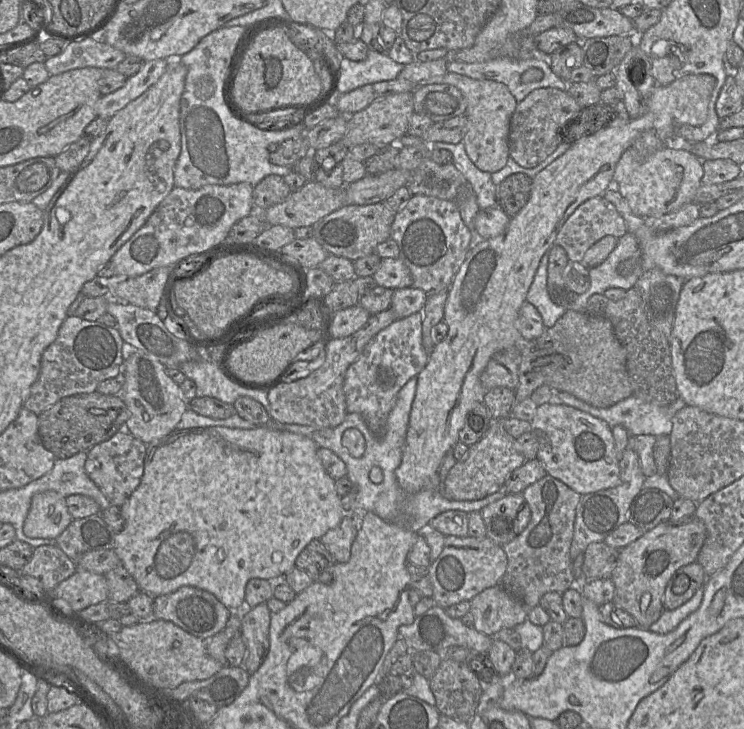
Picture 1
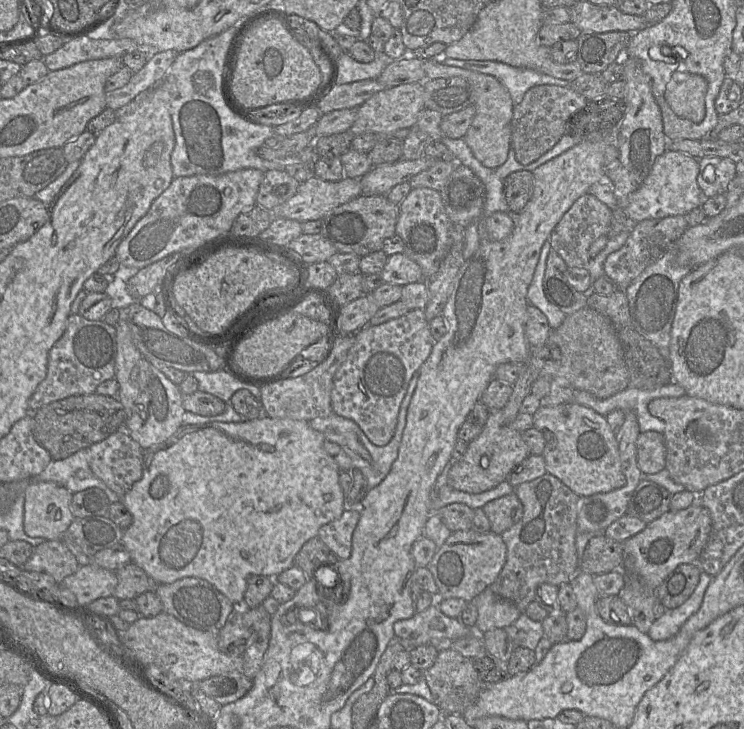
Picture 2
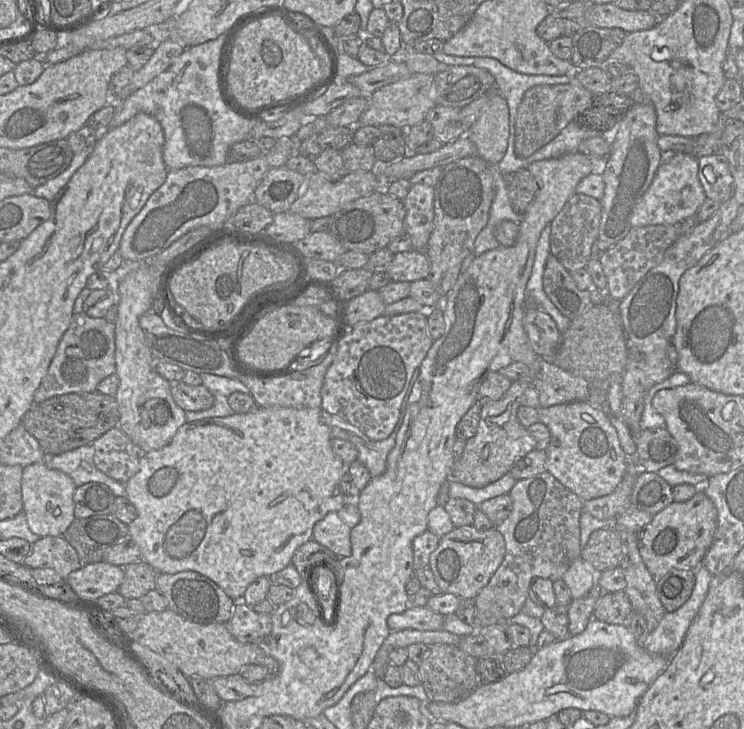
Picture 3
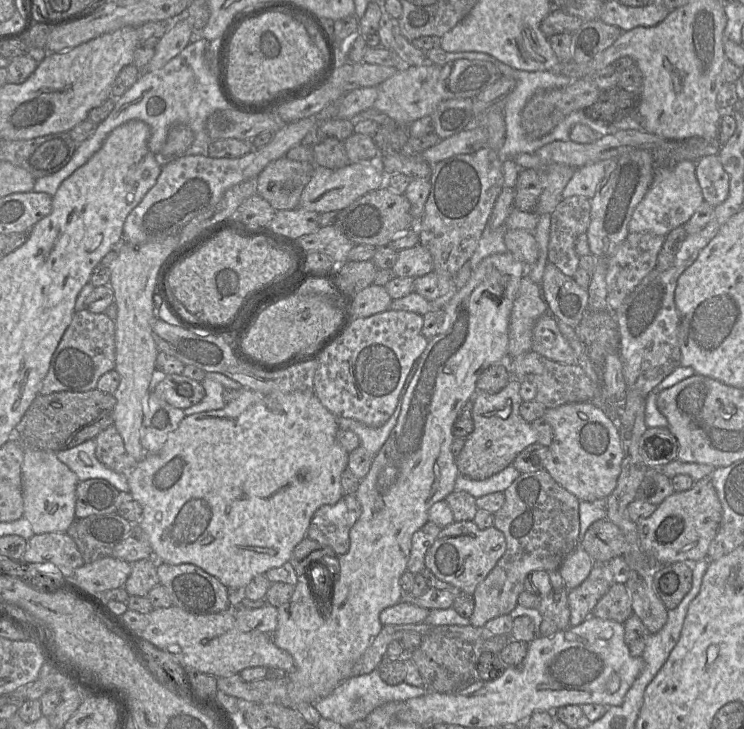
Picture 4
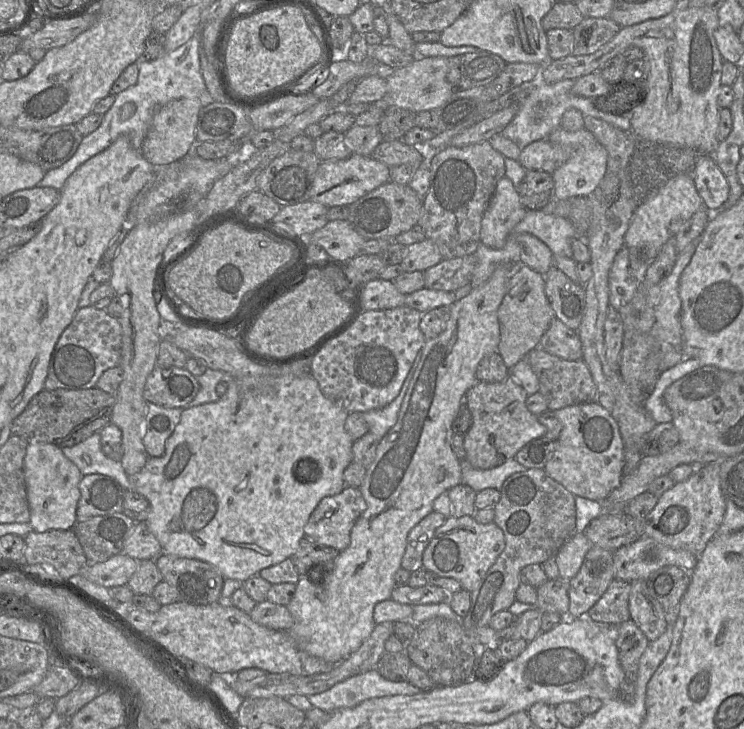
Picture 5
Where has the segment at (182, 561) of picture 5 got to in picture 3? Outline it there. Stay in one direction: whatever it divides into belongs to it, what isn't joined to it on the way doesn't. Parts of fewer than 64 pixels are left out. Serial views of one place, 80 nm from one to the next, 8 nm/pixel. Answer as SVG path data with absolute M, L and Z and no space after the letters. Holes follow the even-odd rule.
M195 572L159 573L156 589L167 599L168 607L182 617L199 624L227 624L233 615L236 601L208 577Z

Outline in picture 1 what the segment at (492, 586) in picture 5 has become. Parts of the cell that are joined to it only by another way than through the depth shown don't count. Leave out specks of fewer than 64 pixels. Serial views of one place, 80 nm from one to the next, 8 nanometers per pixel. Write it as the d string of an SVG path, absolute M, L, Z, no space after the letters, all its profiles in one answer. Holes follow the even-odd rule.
M548 474L526 487L521 494L530 507L531 519L525 530L502 545L507 557L507 568L500 585L532 608L540 605L545 593L563 593L576 586L570 546L576 508L582 495Z

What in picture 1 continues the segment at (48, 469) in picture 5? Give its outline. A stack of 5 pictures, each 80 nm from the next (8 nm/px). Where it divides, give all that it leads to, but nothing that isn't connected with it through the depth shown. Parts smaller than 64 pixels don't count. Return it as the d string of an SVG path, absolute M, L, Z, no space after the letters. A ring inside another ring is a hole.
M45 491L32 497L23 532L29 538L55 540L72 520L66 498L55 491Z

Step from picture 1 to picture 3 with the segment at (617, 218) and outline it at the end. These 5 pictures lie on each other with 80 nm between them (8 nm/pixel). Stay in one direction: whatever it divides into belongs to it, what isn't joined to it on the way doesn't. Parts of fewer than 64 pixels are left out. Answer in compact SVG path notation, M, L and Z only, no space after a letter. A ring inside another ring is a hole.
M575 193L551 222L550 252L569 271L585 268L591 258L592 246L599 235L601 204L597 199Z

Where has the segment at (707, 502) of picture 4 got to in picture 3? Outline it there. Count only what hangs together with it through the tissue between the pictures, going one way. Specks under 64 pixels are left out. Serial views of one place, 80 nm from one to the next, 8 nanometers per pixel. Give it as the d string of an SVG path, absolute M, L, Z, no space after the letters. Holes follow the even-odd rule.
M703 489L684 502L673 501L653 516L650 523L637 532L640 555L657 579L672 569L696 569L713 542L718 523L718 511Z

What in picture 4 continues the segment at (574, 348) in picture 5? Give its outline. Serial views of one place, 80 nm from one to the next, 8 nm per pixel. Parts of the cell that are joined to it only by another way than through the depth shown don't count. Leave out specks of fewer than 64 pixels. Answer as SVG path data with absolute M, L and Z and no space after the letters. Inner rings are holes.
M550 313L544 314L536 321L533 328L531 350L555 362L577 363L574 350L560 332L556 318Z

